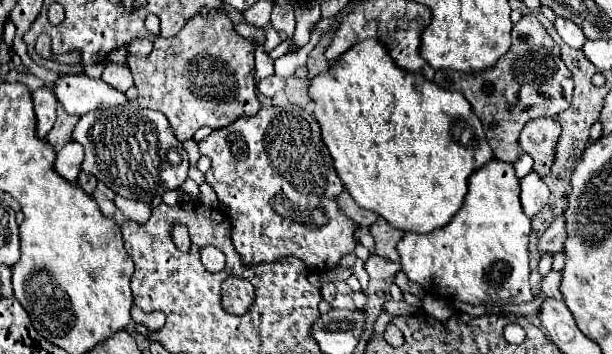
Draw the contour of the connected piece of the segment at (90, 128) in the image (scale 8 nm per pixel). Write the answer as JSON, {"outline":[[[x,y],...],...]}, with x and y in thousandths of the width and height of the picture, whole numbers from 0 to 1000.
{"outline":[[[221,285],[194,308],[142,319],[129,336],[119,393],[139,415],[136,483],[155,494],[191,551],[224,568],[250,568],[276,534],[296,534],[309,483],[309,444],[276,359],[270,325],[230,308]]]}

